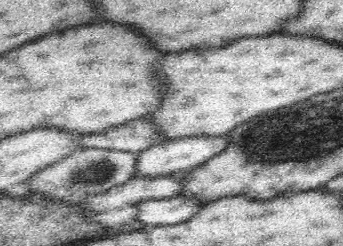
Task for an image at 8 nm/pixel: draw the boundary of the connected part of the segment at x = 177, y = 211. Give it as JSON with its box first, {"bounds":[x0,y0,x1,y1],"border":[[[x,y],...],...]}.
{"bounds":[137,195,204,226],"border":[[[181,195],[162,200],[149,200],[138,205],[137,216],[143,224],[171,226],[189,220],[204,208],[204,203],[195,198],[182,198]]]}

